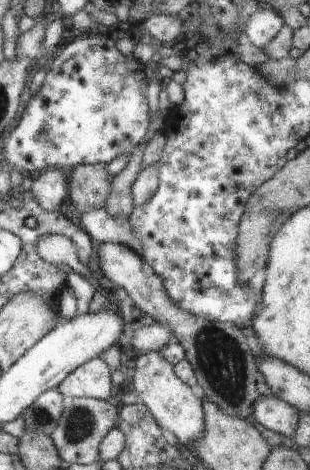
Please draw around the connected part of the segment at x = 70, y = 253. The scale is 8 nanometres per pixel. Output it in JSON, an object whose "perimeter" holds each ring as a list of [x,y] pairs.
{"perimeter":[[[55,234],[52,237],[46,237],[43,245],[43,254],[45,260],[55,266],[70,266],[70,269],[83,278],[89,279],[95,283],[91,271],[87,264],[82,263],[78,258],[77,248],[73,241],[63,234]]]}

